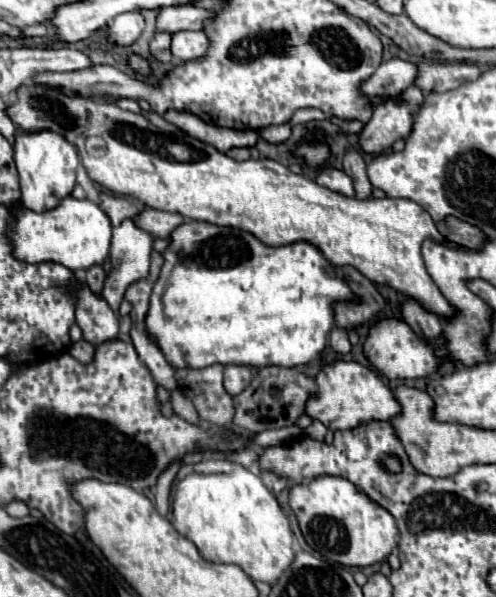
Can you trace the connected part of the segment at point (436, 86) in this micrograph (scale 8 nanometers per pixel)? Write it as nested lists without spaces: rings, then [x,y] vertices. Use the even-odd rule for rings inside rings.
[[[418,62],[418,80],[414,86],[422,88],[422,92],[448,92],[458,88],[468,80],[476,80],[480,76],[480,68],[466,62],[456,64],[430,64]]]

